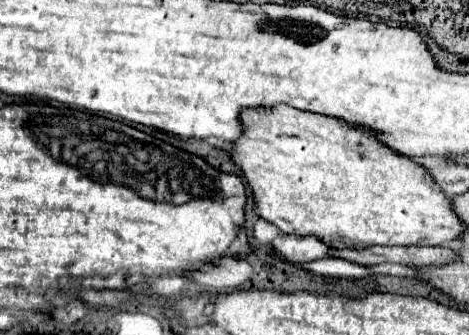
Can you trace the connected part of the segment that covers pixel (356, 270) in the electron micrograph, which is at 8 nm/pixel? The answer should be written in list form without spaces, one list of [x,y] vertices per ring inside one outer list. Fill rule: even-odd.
[[[323,257],[323,259],[309,261],[309,263],[295,263],[295,267],[301,267],[301,269],[305,269],[305,271],[311,271],[311,273],[317,273],[317,275],[345,277],[345,279],[359,279],[359,277],[371,275],[365,267],[353,265],[353,263],[349,263],[349,261],[335,259],[335,257]]]

